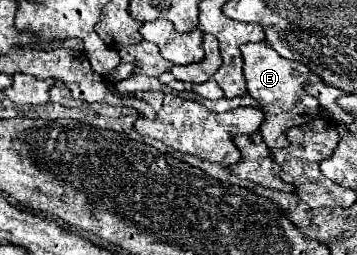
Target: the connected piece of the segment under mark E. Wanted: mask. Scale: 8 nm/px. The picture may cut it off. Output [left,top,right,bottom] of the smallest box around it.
[241,41,319,149]

